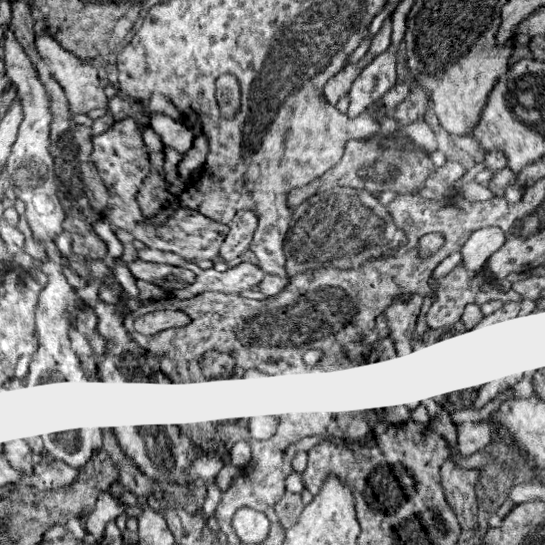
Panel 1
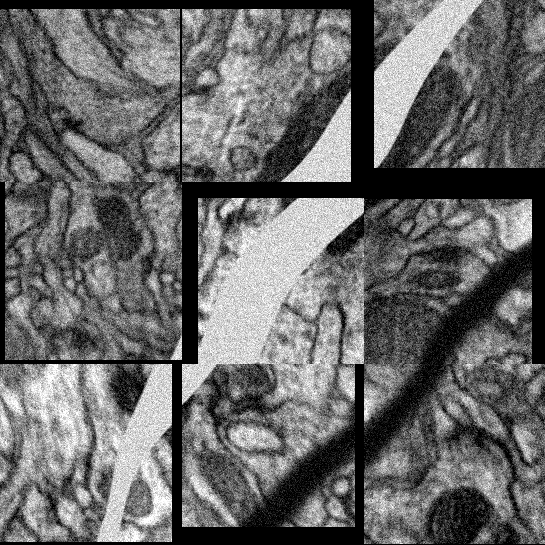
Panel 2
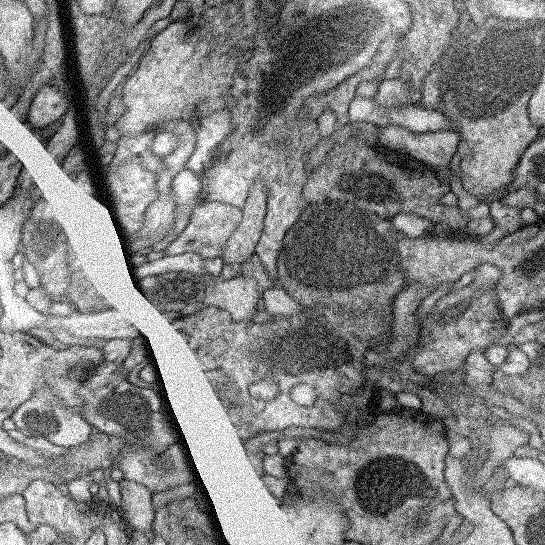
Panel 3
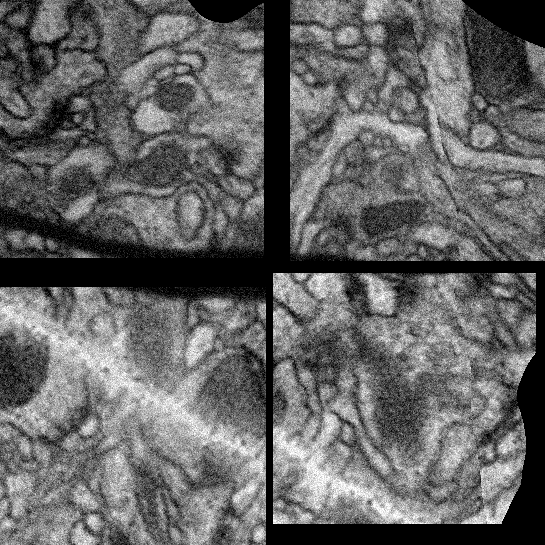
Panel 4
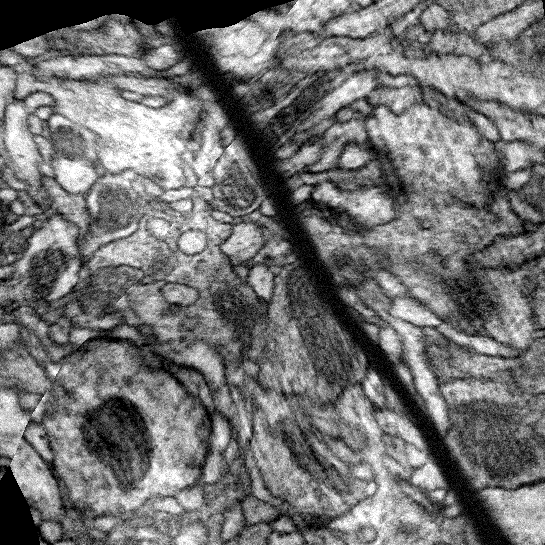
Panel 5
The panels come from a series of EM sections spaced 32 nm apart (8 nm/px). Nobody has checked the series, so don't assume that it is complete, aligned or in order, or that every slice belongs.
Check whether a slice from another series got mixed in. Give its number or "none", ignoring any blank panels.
none

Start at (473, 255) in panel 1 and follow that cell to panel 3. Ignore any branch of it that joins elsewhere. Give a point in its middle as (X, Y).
(487, 275)

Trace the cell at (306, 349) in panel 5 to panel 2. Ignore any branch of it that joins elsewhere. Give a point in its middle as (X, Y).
(406, 339)

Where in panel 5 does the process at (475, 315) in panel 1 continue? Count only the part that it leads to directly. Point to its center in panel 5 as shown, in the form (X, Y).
(253, 512)

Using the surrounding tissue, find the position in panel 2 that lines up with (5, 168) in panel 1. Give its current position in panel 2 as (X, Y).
(63, 240)

